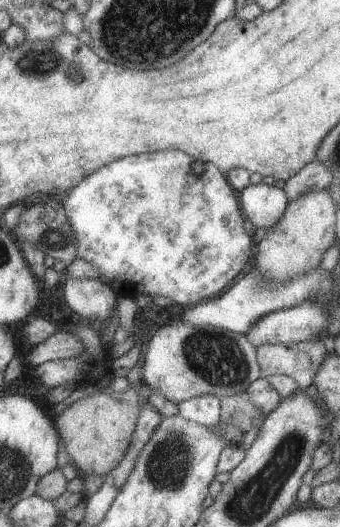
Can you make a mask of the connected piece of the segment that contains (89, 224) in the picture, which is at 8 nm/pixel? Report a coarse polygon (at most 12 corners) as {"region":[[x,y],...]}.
{"region":[[181,150],[61,202],[117,297],[219,295],[252,262],[226,175]]}

